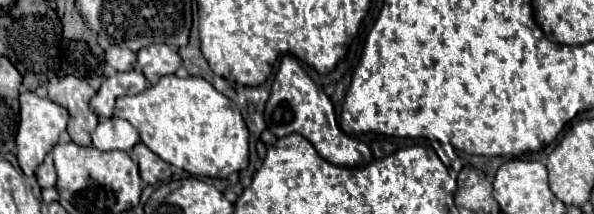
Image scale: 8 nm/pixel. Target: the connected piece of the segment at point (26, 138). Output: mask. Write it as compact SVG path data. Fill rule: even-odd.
M32 91L20 93L20 127L16 135L16 157L24 175L28 177L34 175L34 169L44 161L46 153L50 153L52 147L58 143L60 133L66 131L66 123L68 123L68 111L62 105L50 99L42 99Z

